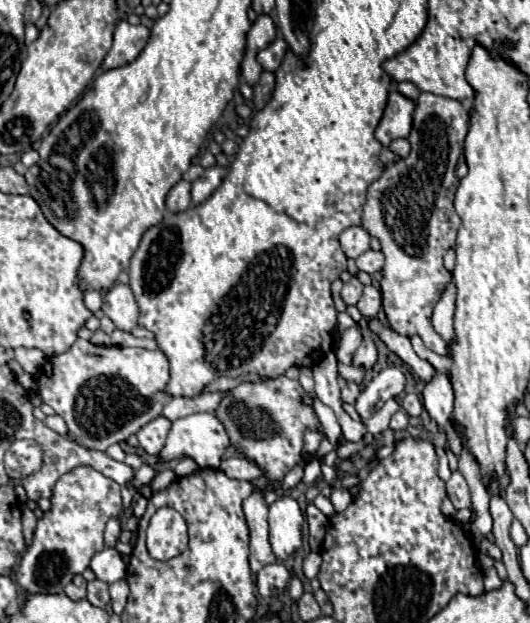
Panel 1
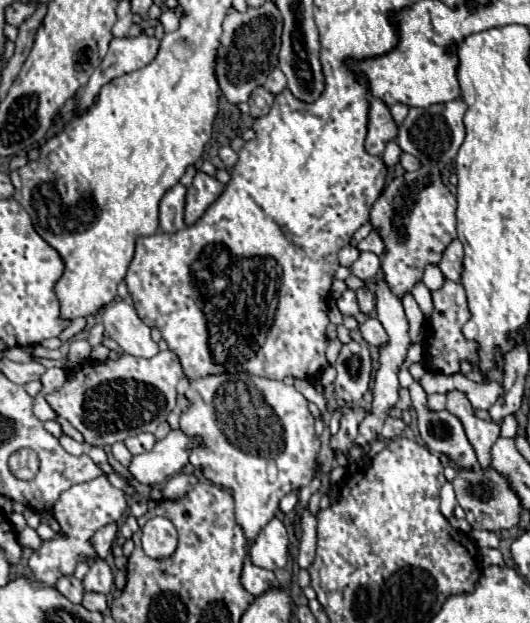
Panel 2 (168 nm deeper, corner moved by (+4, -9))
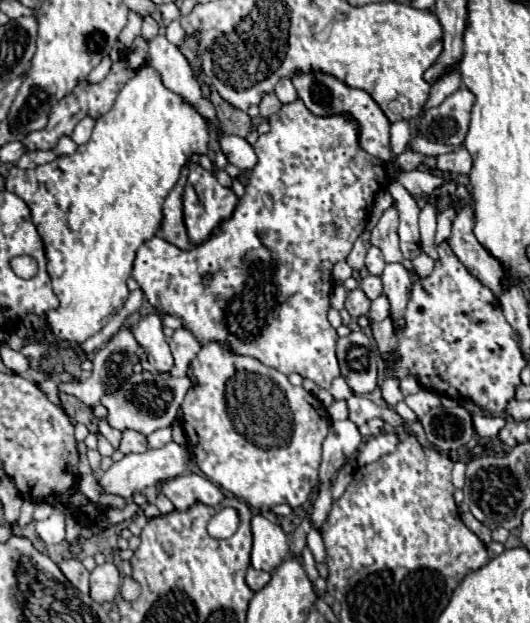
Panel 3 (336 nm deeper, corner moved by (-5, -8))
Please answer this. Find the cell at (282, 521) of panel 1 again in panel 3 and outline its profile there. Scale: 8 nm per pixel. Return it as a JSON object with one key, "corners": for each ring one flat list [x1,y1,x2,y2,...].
{"corners":[[256,513,250,521,252,529,252,567,260,571,276,569,288,555,288,539,280,525]]}

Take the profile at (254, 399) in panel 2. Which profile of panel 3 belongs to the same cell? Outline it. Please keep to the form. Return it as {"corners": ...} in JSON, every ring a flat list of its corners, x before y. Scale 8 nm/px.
{"corners":[[212,341,200,349,192,361,198,387,188,391,182,403,184,431,192,447,192,457,204,475,246,501,250,507,268,513,272,505,288,504,293,509,304,504,318,481,322,443,330,429,330,415,324,405,304,387,294,387,288,377,254,357,240,357,222,341]]}

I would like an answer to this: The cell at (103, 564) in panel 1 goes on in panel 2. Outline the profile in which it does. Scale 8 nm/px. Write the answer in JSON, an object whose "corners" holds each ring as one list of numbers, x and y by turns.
{"corners":[[105,560,91,562,89,572,83,578,83,586,85,586,85,590,91,590,91,592,101,592,101,594,111,592,111,588,113,588,113,572,111,572,109,564]]}

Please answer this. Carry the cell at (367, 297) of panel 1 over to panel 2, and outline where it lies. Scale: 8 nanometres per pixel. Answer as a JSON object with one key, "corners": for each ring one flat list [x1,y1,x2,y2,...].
{"corners":[[359,288,357,290,357,302,363,314,373,314,375,312,375,294,369,288]]}

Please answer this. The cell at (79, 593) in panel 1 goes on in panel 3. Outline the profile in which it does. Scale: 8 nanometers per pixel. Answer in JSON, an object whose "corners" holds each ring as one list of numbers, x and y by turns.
{"corners":[[68,557,68,559,60,561,60,569,76,589,80,589,82,593,88,593,90,573,86,571,86,567,82,565,82,561,78,557]]}

